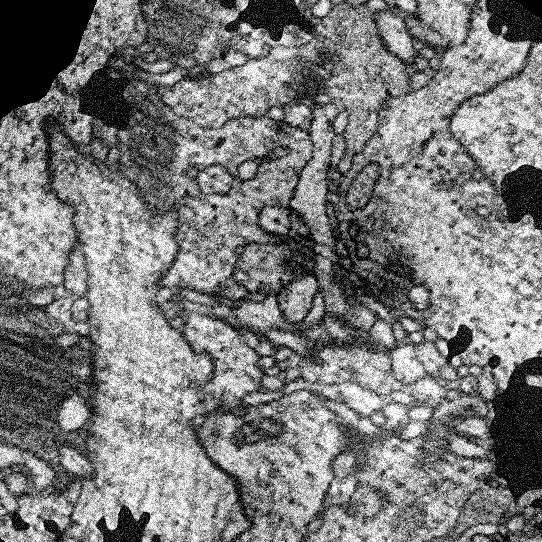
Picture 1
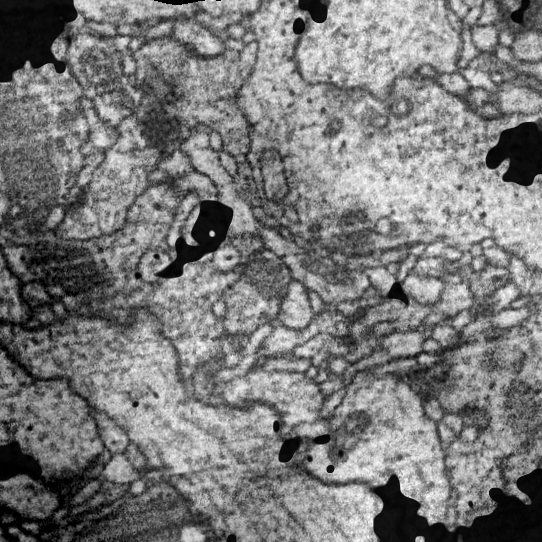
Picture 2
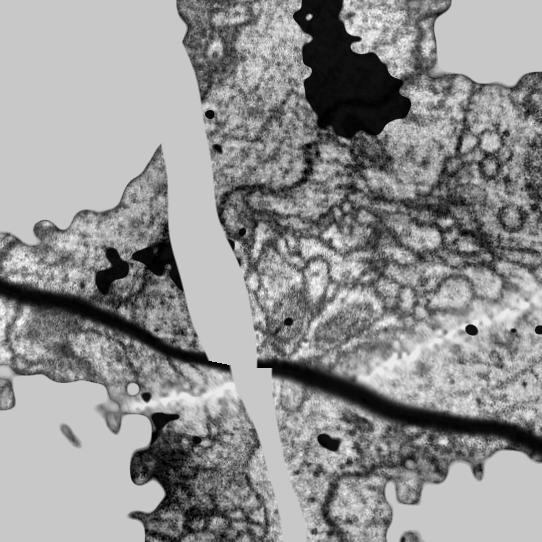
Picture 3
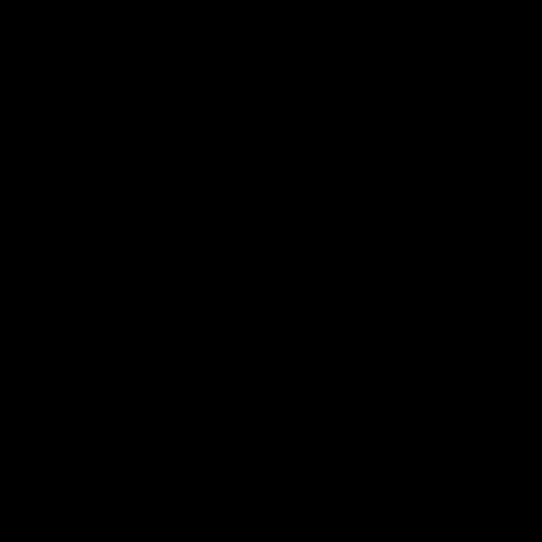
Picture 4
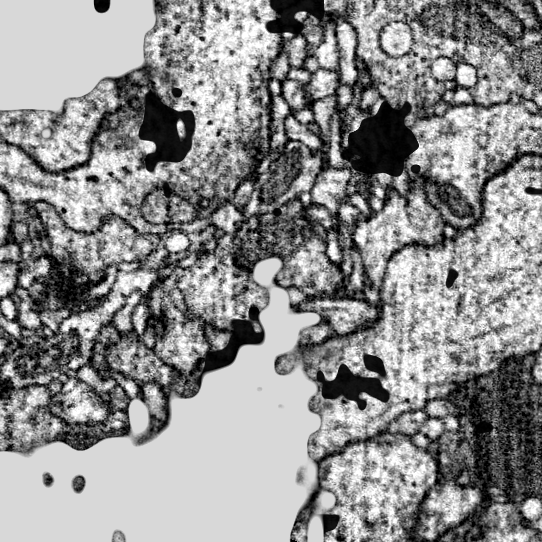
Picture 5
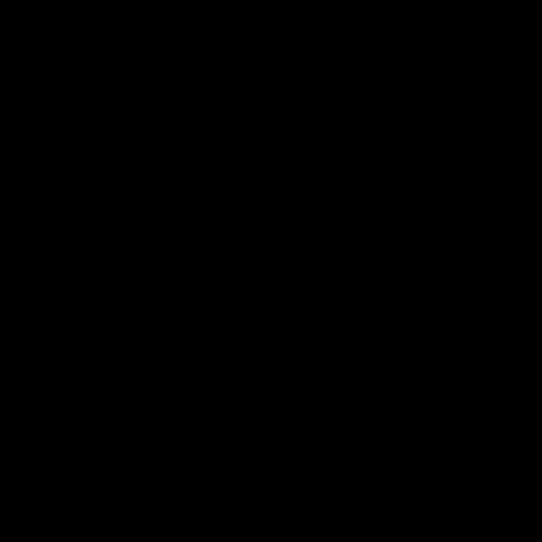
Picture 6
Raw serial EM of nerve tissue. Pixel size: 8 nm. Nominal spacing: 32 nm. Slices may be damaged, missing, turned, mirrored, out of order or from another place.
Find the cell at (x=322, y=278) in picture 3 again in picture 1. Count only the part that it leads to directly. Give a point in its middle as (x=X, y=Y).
(x=295, y=301)

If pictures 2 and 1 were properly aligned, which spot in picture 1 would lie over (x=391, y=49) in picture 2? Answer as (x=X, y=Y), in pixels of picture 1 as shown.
(x=536, y=160)

